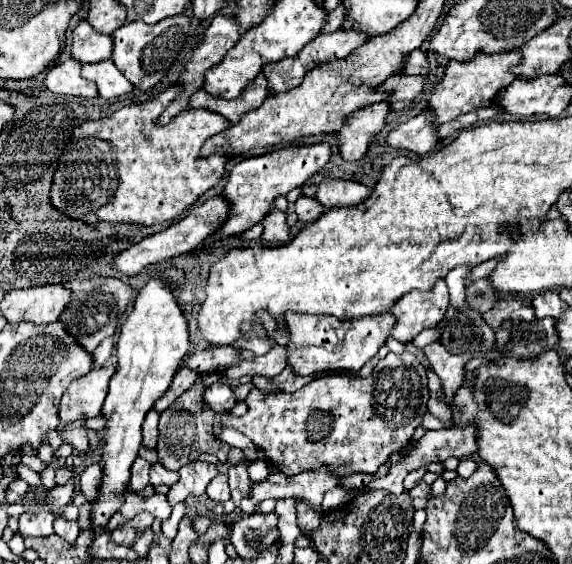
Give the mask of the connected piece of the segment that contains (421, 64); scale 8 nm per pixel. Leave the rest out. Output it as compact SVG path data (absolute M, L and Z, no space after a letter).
M421 49L411 51L411 53L409 53L409 59L407 59L407 63L405 63L403 73L409 73L409 75L427 75L427 73L429 73L427 53L423 53Z

